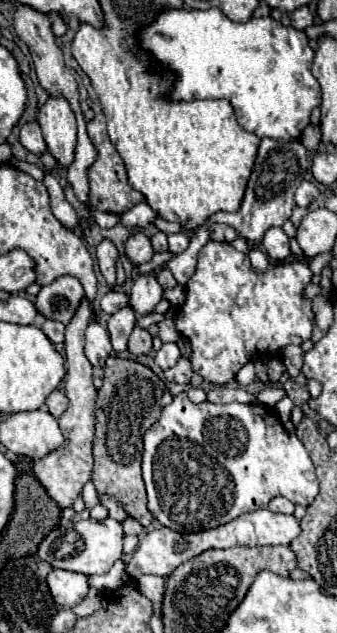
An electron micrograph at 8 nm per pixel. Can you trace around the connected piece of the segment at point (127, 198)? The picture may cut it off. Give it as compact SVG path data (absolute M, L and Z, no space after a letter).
M98 113L90 123L88 123L88 137L92 141L92 145L96 147L98 151L98 157L96 161L90 165L88 169L88 185L90 185L90 203L100 209L100 211L108 211L108 213L124 213L128 211L130 207L134 207L136 203L142 203L146 201L144 195L140 191L134 191L128 183L128 177L126 177L126 169L124 169L124 161L120 157L120 153L114 149L114 145L110 143L108 139L108 133L106 133L106 117L102 113Z

